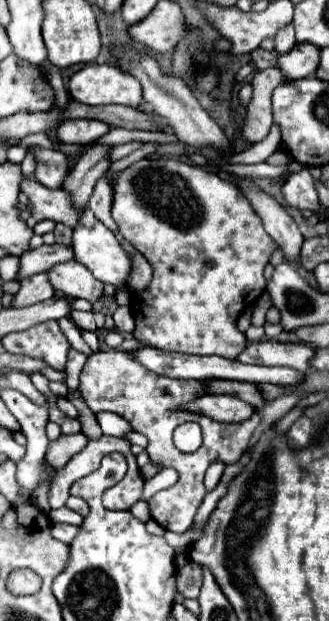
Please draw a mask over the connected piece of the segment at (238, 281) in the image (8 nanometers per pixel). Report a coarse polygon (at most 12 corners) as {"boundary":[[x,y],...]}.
{"boundary":[[176,159],[112,179],[154,269],[134,337],[236,359],[278,243],[240,191]]}

